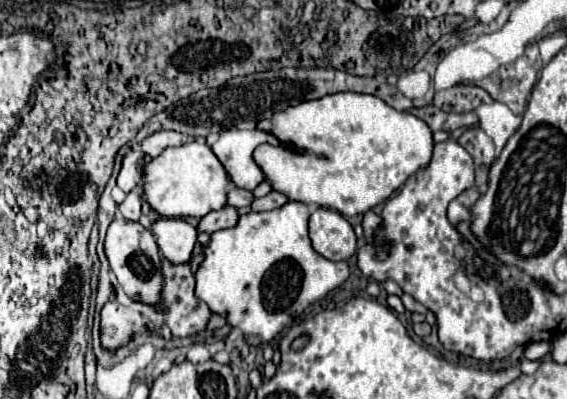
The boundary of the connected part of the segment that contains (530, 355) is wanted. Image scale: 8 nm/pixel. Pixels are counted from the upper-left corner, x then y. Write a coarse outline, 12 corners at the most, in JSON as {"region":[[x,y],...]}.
{"region":[[531,343],[525,359],[539,361],[549,353],[549,343]]}

